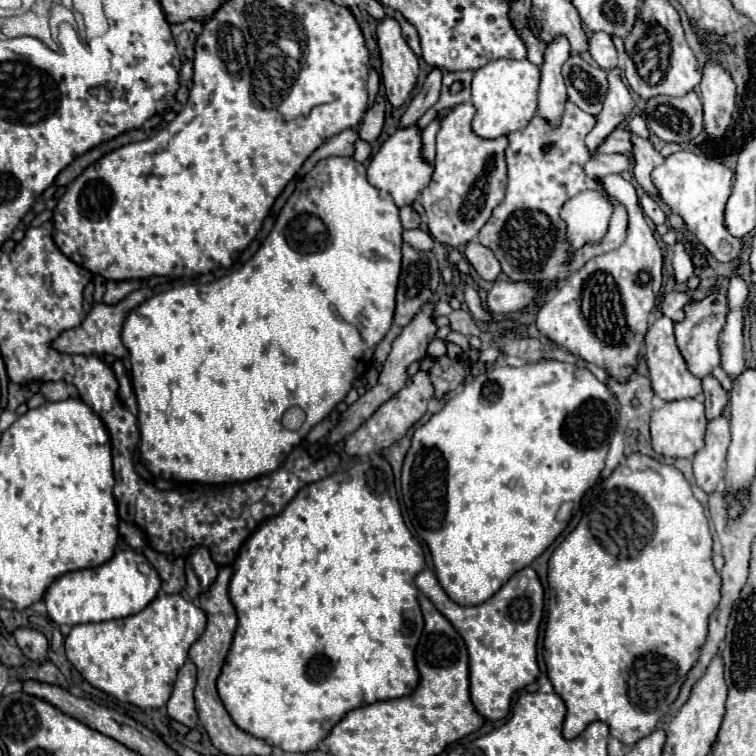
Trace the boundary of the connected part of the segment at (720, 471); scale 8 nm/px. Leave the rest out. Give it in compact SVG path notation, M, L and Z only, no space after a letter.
M726 416L710 420L706 430L706 444L694 456L696 484L706 494L720 488L720 480L724 478L728 444L730 444L730 420Z

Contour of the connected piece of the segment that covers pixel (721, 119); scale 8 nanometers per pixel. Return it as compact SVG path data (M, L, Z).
M710 60L702 68L702 76L700 98L704 104L704 130L710 138L722 138L732 122L736 84L716 60Z

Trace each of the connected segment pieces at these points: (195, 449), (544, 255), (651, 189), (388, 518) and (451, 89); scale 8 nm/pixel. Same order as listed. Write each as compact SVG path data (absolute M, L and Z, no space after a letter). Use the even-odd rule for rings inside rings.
M330 156L320 160L296 186L276 224L260 250L236 272L210 284L183 283L156 293L150 300L134 308L122 330L122 342L128 348L131 362L130 377L138 400L138 422L140 422L140 458L148 472L155 478L178 480L178 482L202 482L202 484L230 484L248 482L266 476L280 468L288 454L298 446L308 432L322 422L340 404L352 388L353 382L369 369L374 349L392 326L396 305L396 291L402 262L402 224L398 206L388 192L374 188L366 178L366 166L346 156ZM300 406L306 412L306 422L300 430L292 432L282 426L282 416L288 408Z
M566 100L566 110L562 114L560 124L548 124L542 116L534 114L530 124L518 132L508 134L508 188L506 198L498 208L494 208L490 220L480 230L480 242L488 246L498 262L504 266L504 274L516 282L528 282L544 290L536 298L536 306L542 308L546 302L546 294L556 290L558 284L568 278L572 272L580 270L590 258L610 252L618 248L626 238L628 228L628 212L626 208L612 198L600 180L592 180L584 172L588 150L584 146L586 134L594 128L596 118ZM582 190L596 190L606 196L606 200L614 206L608 232L600 242L586 244L578 250L572 250L570 240L566 236L566 222L560 218L560 208L566 200L576 196Z
M632 134L632 144L634 144L634 178L636 182L650 194L656 194L656 186L652 184L652 168L664 164L664 158L660 152L656 152L652 148L652 144L648 140L638 138L636 134Z
M374 454L370 462L356 462L348 470L340 470L324 480L304 486L294 496L294 500L284 508L284 512L280 512L280 516L272 516L264 524L260 524L260 528L256 528L256 532L244 542L234 562L234 576L230 580L230 600L238 614L238 628L234 634L232 648L226 656L222 674L218 676L218 694L228 714L232 716L234 724L240 730L260 740L270 740L274 746L280 746L286 752L304 754L304 752L314 752L320 746L320 742L328 736L328 732L332 732L332 728L350 710L374 702L410 696L420 682L414 650L424 630L424 618L418 604L418 588L414 586L414 578L422 568L424 568L422 548L402 520L392 468L380 454Z
M446 72L442 78L442 94L440 100L418 120L418 128L426 128L430 120L438 116L438 112L452 108L462 102L470 102L470 82L474 72Z

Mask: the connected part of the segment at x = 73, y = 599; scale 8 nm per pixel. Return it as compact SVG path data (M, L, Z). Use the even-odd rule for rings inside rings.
M120 550L118 554L112 556L112 560L108 560L98 568L76 570L56 578L44 594L48 616L56 624L76 626L84 622L118 620L144 610L160 592L160 576L151 564L150 574L146 576L141 573L136 566L143 562L148 563L144 554L136 550Z

